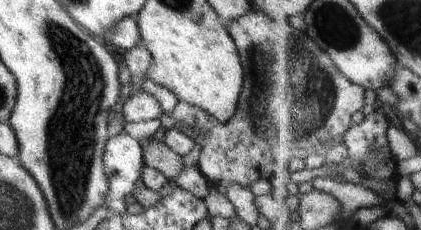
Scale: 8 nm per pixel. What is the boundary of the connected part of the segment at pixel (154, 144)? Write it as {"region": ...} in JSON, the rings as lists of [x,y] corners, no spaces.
{"region":[[[158,134],[142,140],[141,145],[145,166],[158,170],[169,181],[182,171],[182,157],[175,154]]]}

